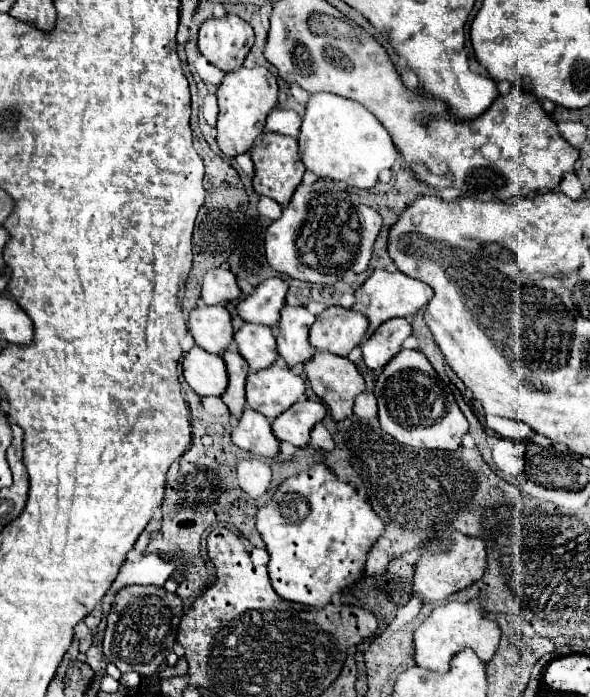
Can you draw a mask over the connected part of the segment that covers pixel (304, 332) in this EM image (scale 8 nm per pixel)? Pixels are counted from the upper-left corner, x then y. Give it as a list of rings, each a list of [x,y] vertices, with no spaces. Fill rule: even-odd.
[[[303,305],[281,309],[281,319],[275,329],[277,351],[287,365],[305,363],[311,357],[309,351],[309,327],[313,325],[315,315],[311,315]]]

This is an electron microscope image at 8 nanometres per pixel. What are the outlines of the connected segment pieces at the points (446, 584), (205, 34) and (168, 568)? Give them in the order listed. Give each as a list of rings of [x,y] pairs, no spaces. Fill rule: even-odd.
[[[451,531],[449,545],[437,541],[437,549],[429,547],[423,551],[421,559],[415,565],[415,577],[413,577],[413,593],[421,595],[425,601],[443,601],[451,593],[465,589],[479,581],[487,567],[487,555],[485,555],[485,543],[479,537],[463,535],[459,531]]]
[[[239,15],[207,19],[199,29],[201,55],[221,71],[239,69],[253,47],[253,29]]]
[[[143,555],[135,561],[125,561],[117,579],[113,581],[110,590],[102,599],[103,618],[107,617],[110,612],[111,606],[109,605],[113,601],[113,593],[117,593],[121,587],[135,585],[135,583],[137,585],[163,587],[173,571],[175,571],[175,563],[165,561],[159,555]]]

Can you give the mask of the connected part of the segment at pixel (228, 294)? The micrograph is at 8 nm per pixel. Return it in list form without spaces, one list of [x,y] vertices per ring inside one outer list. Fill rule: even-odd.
[[[209,269],[203,277],[201,283],[201,299],[207,305],[217,305],[217,303],[227,303],[233,301],[241,295],[235,275],[229,269]]]

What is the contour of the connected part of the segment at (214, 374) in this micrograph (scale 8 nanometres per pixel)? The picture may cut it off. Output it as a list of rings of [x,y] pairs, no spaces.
[[[193,347],[183,357],[183,377],[199,397],[221,395],[227,389],[227,371],[221,355]]]

